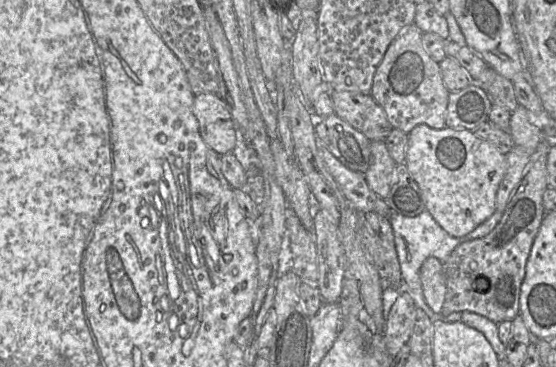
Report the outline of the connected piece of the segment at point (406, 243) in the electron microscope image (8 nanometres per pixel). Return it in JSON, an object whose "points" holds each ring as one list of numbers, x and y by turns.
{"points":[[424,211,420,215,414,218,403,217,401,215,391,213,389,217,389,223,391,225,394,246,400,265,401,277,404,285,404,290,407,292,414,301,415,306,422,310,430,318,432,322,443,321,448,322,448,316,442,316,441,314,435,314,428,307,424,300,422,285,420,281,420,268,423,262,429,257,437,258,441,263,445,262,450,256,452,251,460,244,482,238,489,234,499,223,503,216,503,212,495,211,486,221,480,224,471,233,462,238,454,238,448,235,431,217,431,215]]}

